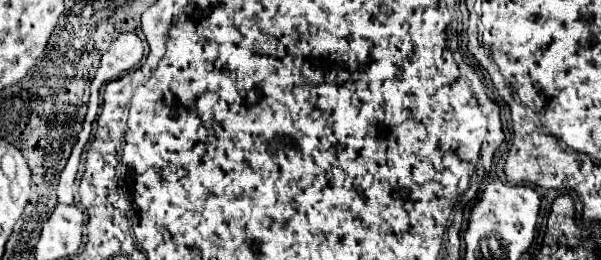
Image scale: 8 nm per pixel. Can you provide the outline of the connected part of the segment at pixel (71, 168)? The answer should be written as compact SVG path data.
M69 157L65 169L59 175L57 183L57 199L59 203L73 203L73 184L76 178L77 169L79 169L81 157Z

